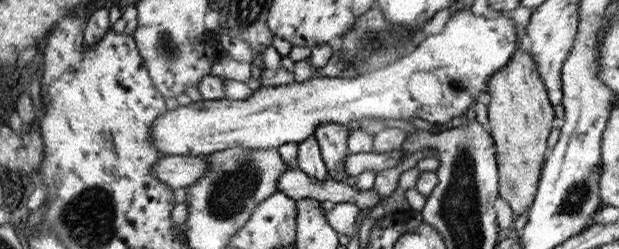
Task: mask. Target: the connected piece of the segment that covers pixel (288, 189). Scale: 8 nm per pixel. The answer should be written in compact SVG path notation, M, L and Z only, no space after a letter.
M294 167L287 169L277 179L277 191L296 201L314 199L318 202L329 201L333 204L352 203L358 209L373 209L385 198L380 198L373 189L359 191L355 183L346 183L334 179L322 181L308 177L302 170Z

